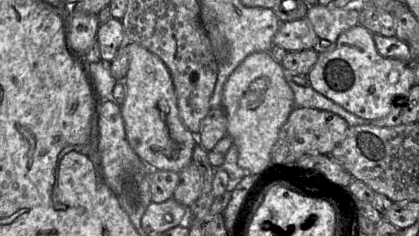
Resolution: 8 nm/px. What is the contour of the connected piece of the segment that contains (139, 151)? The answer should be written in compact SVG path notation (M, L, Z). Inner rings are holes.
M125 43L129 51L129 70L125 77L126 98L121 107L125 133L131 148L152 170L179 173L192 162L198 137L183 124L178 111L177 97L170 71L154 53L137 43Z

